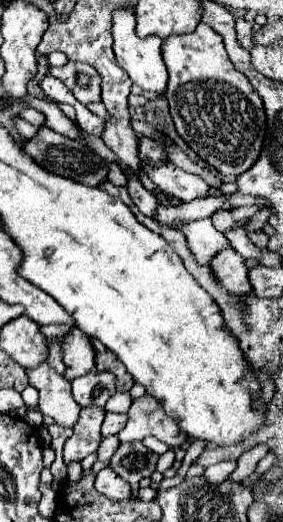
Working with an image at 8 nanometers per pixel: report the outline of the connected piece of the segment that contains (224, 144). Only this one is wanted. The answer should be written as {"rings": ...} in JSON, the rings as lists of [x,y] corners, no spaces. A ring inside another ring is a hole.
{"rings":[[[199,23],[193,33],[165,39],[161,51],[169,71],[169,85],[165,97],[169,99],[169,111],[177,133],[203,161],[215,167],[221,175],[239,177],[241,173],[249,171],[263,149],[265,107],[257,91],[251,87],[249,79],[243,73],[239,73],[235,65],[229,61],[229,55],[223,47],[223,37],[215,33],[211,27],[207,27],[205,23]]]}

